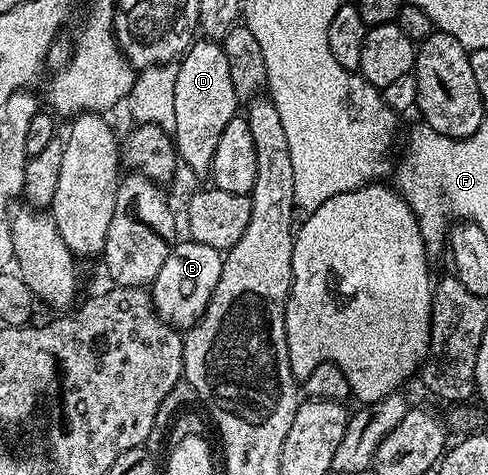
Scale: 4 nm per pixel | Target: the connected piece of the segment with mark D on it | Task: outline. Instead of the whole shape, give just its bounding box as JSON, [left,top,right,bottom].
[173,38,237,176]

